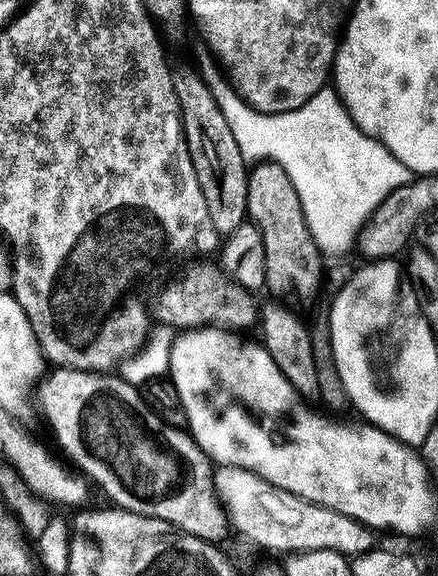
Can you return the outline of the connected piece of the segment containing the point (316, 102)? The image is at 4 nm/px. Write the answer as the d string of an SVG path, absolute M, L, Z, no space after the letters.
M221 80L220 83L215 83L212 86L212 95L216 98L218 108L222 110L222 116L226 116L226 124L230 124L230 132L234 132L234 140L238 140L238 148L242 152L242 156L249 163L260 164L265 160L270 162L276 162L284 171L286 176L290 176L290 184L294 184L294 192L298 192L298 200L302 204L302 212L306 216L306 224L310 228L310 232L314 236L316 241L316 247L319 248L325 255L328 254L344 254L348 249L357 245L361 230L367 227L372 213L382 204L382 200L392 191L396 190L403 184L403 182L409 181L410 172L404 167L400 161L392 155L386 147L378 141L376 138L371 138L368 134L365 134L359 126L356 125L355 120L348 114L348 110L340 100L340 95L336 93L335 89L325 88L319 90L314 97L310 100L306 100L306 104L302 104L302 108L297 110L291 110L290 112L282 112L281 114L264 114L260 110L254 110L227 81Z

